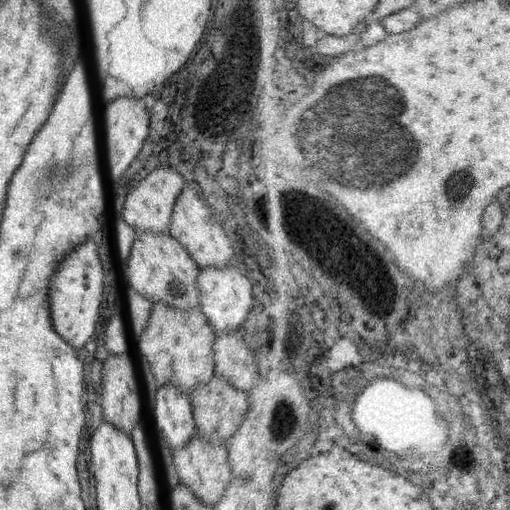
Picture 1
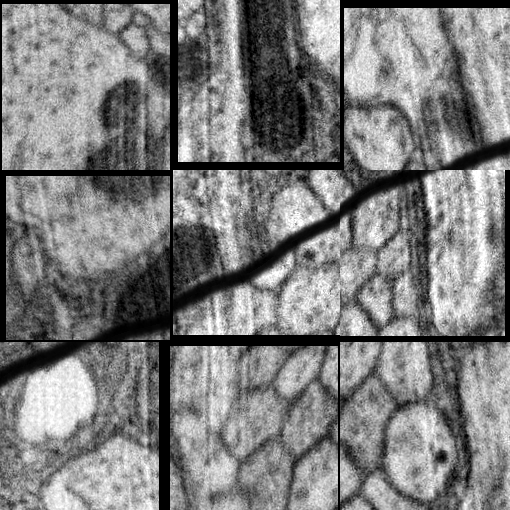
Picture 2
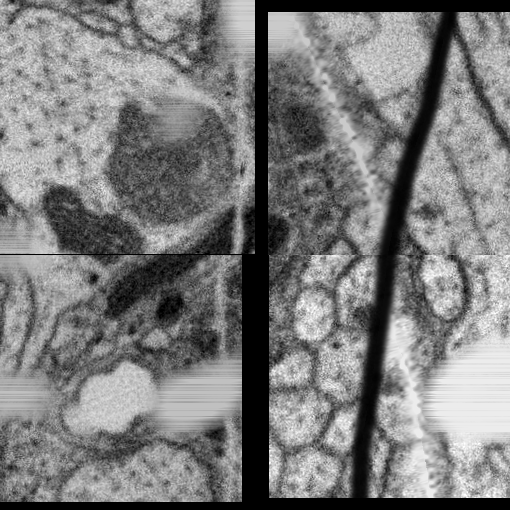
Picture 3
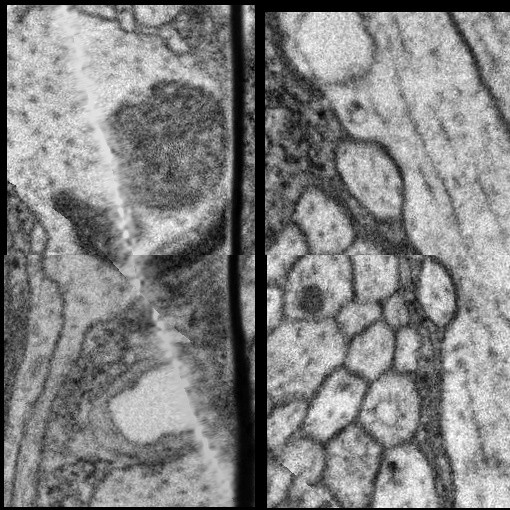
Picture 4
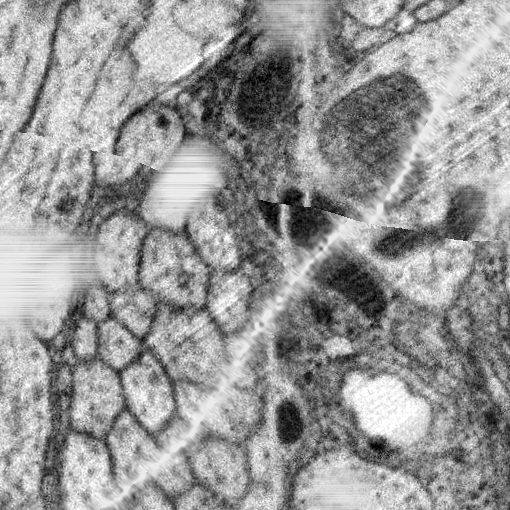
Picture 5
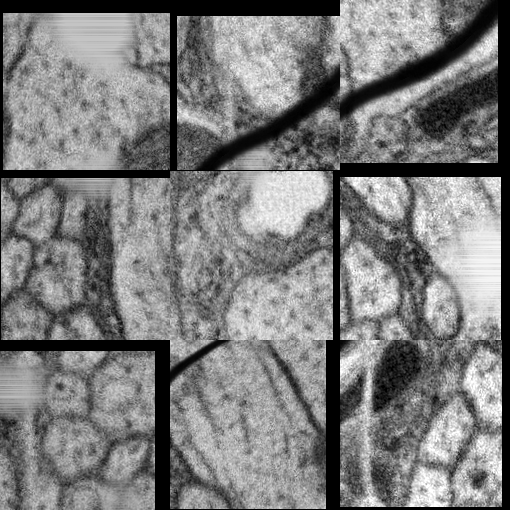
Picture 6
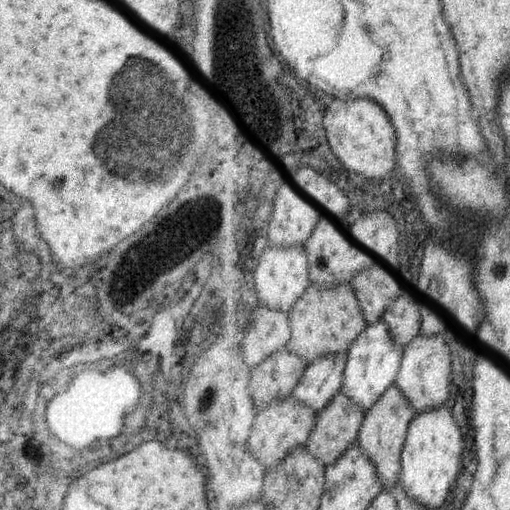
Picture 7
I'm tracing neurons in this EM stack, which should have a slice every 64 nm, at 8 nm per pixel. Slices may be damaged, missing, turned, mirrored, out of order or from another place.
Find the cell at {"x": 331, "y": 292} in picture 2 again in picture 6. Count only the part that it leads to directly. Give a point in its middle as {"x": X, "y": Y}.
{"x": 136, "y": 395}

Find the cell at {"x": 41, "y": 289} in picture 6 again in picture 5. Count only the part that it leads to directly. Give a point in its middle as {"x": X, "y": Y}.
{"x": 94, "y": 400}

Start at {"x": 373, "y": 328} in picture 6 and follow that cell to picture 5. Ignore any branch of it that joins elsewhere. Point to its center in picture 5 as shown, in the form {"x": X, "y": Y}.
{"x": 132, "y": 309}

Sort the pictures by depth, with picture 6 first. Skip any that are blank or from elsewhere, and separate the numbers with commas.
6, 4, 3, 5, 1, 7, 2

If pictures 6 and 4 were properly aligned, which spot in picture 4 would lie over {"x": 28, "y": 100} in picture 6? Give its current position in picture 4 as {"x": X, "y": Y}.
{"x": 21, "y": 86}

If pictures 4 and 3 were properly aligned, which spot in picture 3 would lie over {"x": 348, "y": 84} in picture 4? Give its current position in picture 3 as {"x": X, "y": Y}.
{"x": 400, "y": 96}

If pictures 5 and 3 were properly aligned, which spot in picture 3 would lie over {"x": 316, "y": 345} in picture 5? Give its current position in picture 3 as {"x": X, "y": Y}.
{"x": 175, "y": 341}

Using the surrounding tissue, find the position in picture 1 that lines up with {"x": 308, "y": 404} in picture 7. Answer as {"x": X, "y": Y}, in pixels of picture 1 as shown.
{"x": 181, "y": 427}

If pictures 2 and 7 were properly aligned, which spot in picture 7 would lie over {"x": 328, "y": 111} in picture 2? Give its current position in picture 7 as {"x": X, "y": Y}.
{"x": 300, "y": 109}

